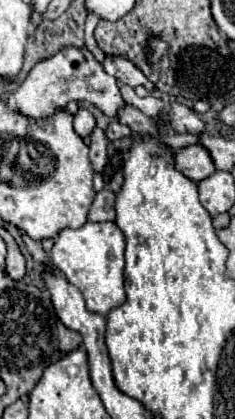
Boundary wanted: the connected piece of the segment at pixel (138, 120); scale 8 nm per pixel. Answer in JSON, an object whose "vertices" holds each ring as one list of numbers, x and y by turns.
{"vertices":[[124,104,120,108,120,114,118,114,118,122,120,124,126,124,136,136,140,134,150,134,150,136,158,136,160,130,156,128,156,122,152,122,152,118,144,116,138,108,134,108,132,104]]}

